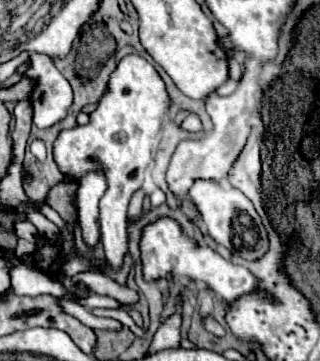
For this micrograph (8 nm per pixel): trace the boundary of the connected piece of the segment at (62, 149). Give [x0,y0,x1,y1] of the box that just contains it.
[54,54,168,268]

